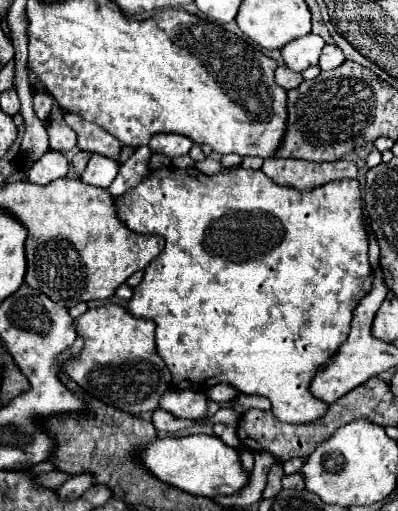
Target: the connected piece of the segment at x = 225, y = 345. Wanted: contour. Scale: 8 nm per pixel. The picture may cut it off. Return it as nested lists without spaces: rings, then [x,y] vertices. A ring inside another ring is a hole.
[[[162,168],[162,170],[154,170],[150,174],[150,178],[146,178],[142,184],[138,184],[134,190],[128,190],[124,196],[118,196],[118,210],[124,220],[124,224],[138,232],[138,234],[162,234],[164,240],[166,240],[166,248],[162,250],[162,254],[158,256],[158,260],[152,260],[146,270],[144,270],[144,278],[142,282],[134,288],[134,296],[128,300],[128,312],[132,316],[142,316],[142,318],[150,318],[156,322],[156,350],[158,354],[164,358],[164,362],[168,364],[170,372],[172,372],[172,382],[176,388],[186,388],[186,390],[206,390],[206,388],[212,388],[214,384],[220,384],[220,382],[226,382],[230,386],[234,386],[238,392],[242,394],[260,394],[260,396],[266,396],[270,402],[272,402],[272,412],[274,416],[280,420],[280,422],[286,422],[286,424],[312,424],[312,422],[320,422],[326,412],[328,412],[328,404],[318,400],[316,396],[310,396],[310,382],[314,380],[316,372],[320,368],[324,368],[324,364],[336,356],[336,352],[340,350],[340,346],[348,340],[348,332],[350,332],[350,322],[352,322],[352,312],[358,304],[358,300],[362,296],[366,296],[370,292],[370,286],[372,286],[372,266],[368,262],[368,232],[364,228],[364,210],[362,210],[362,186],[358,180],[352,180],[352,178],[346,178],[346,180],[334,180],[334,182],[328,182],[324,186],[316,186],[312,190],[296,190],[296,188],[282,188],[280,184],[272,182],[268,176],[264,176],[262,170],[246,170],[246,168],[238,168],[238,170],[230,170],[230,172],[220,172],[220,174],[202,174],[200,170],[196,168],[186,168],[186,170],[180,170],[180,168]]]

